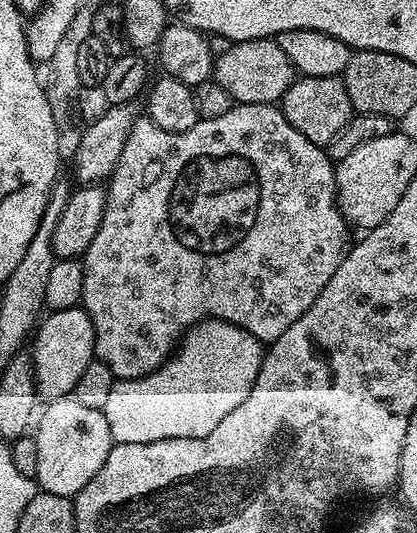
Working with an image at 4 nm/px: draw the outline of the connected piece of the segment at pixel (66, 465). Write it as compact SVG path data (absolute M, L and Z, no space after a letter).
M71 395L57 397L47 404L48 410L39 414L34 429L38 443L38 471L34 480L43 492L72 499L102 471L106 455L110 455L114 444L110 423L106 423L102 409L85 407Z

